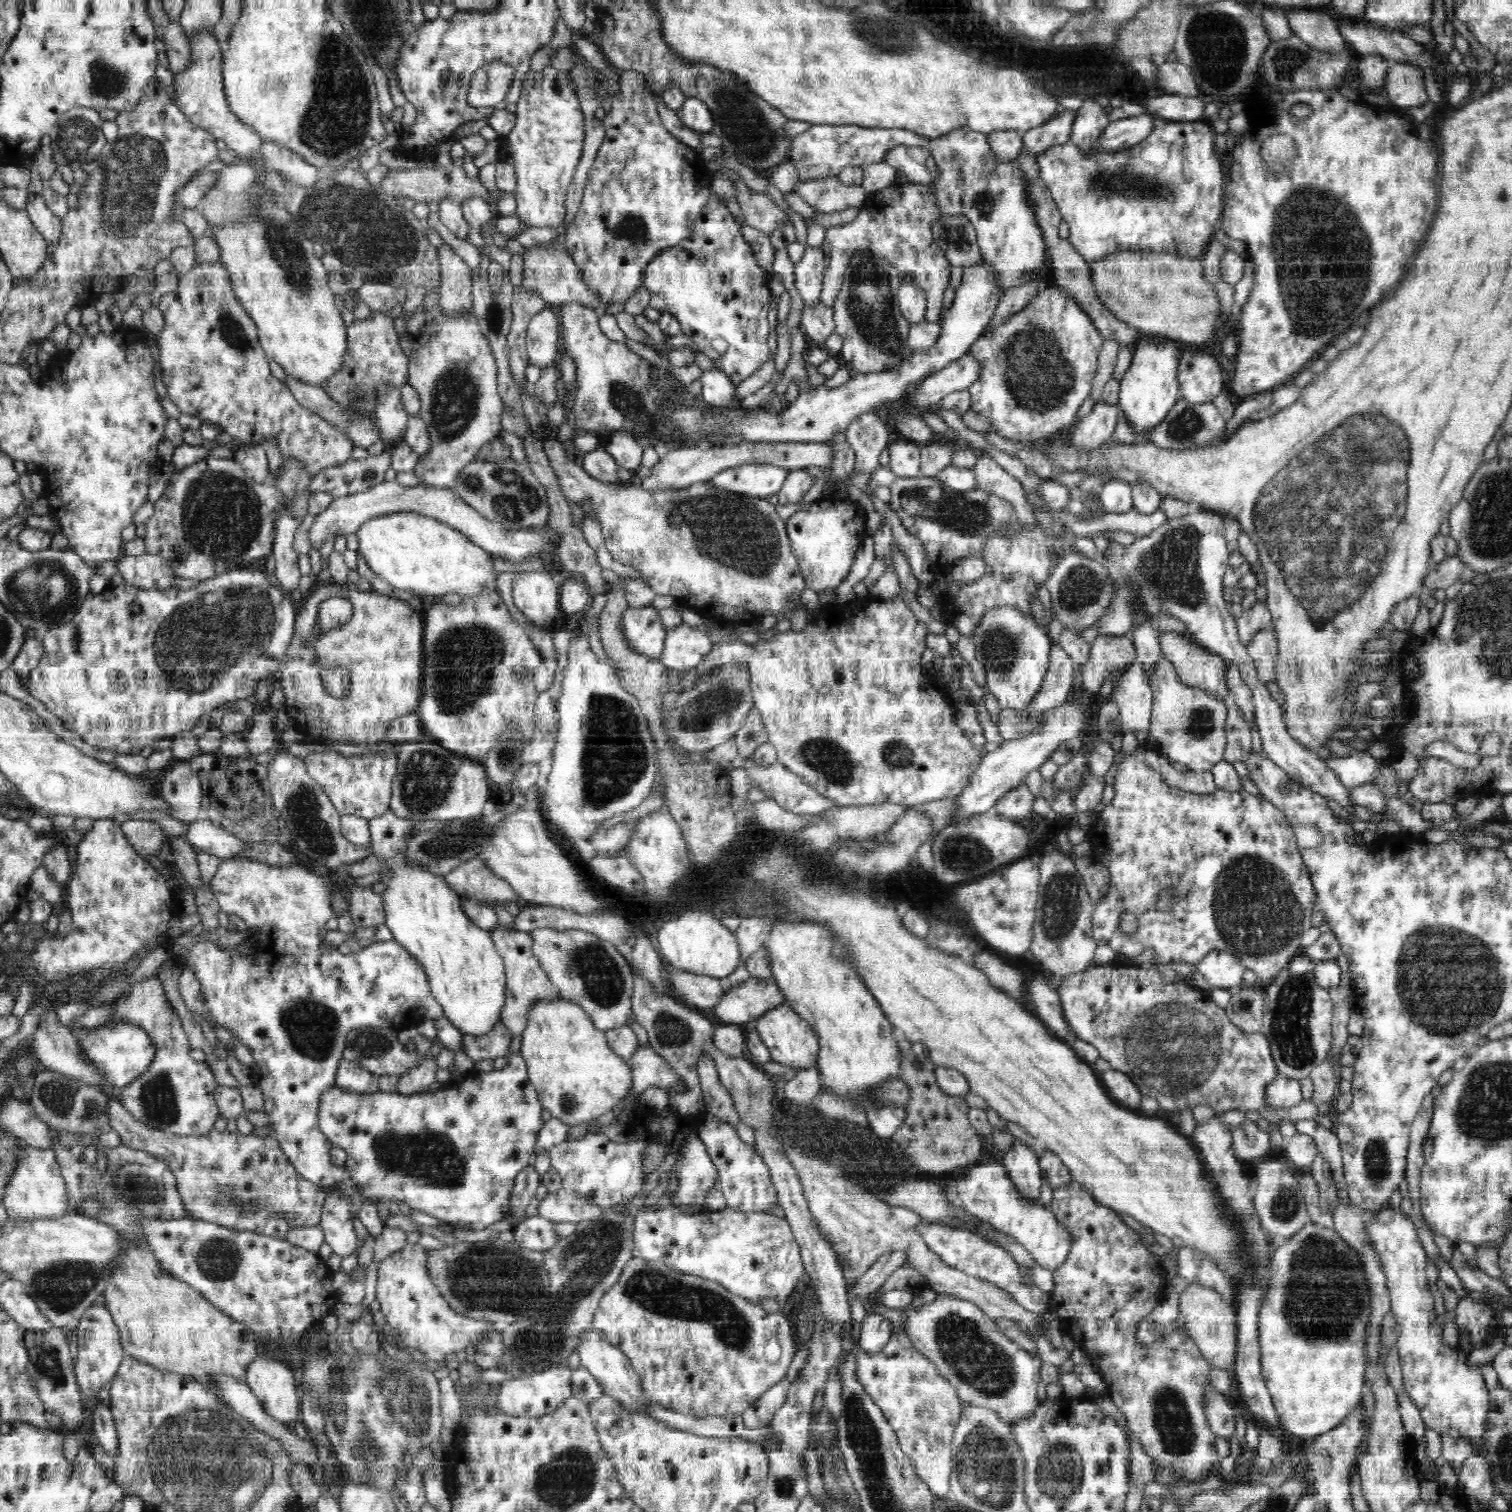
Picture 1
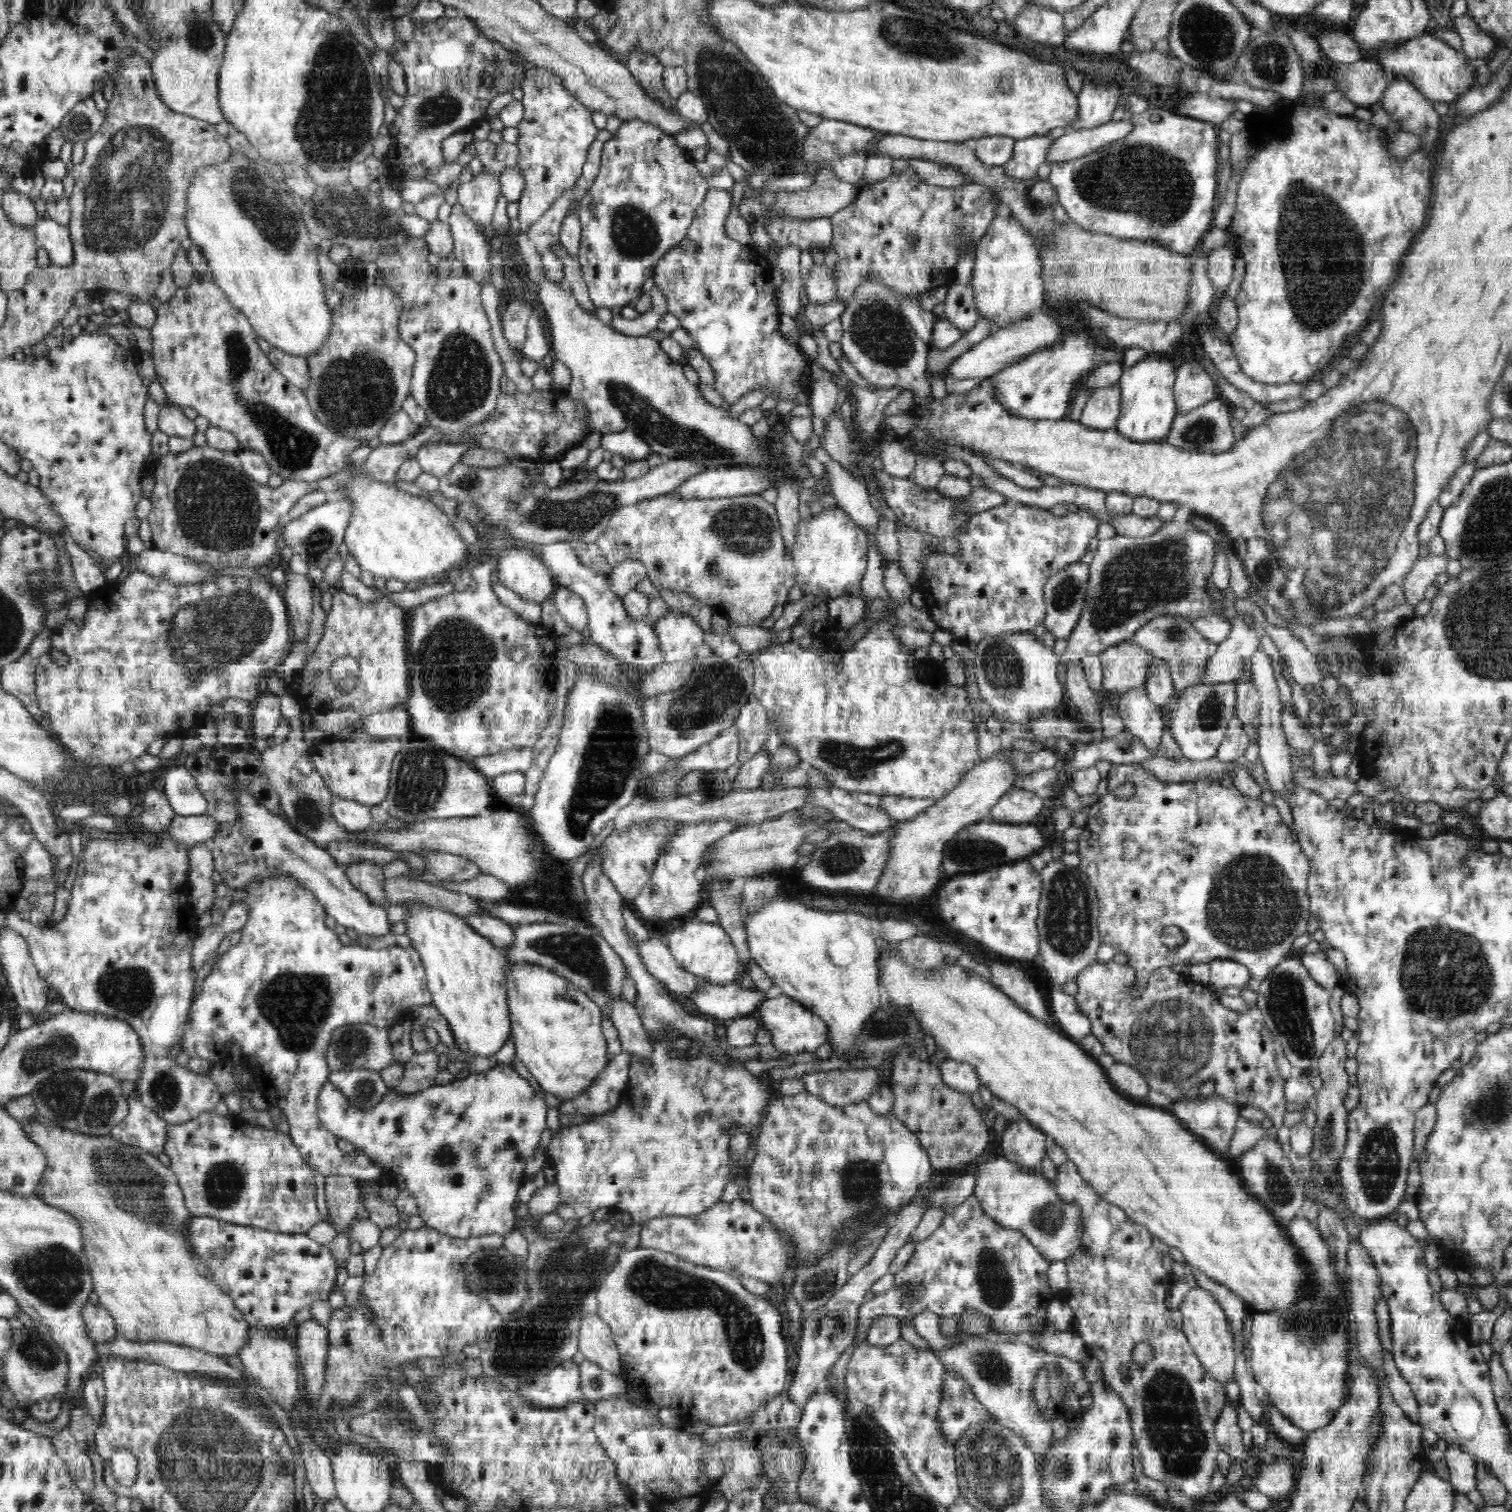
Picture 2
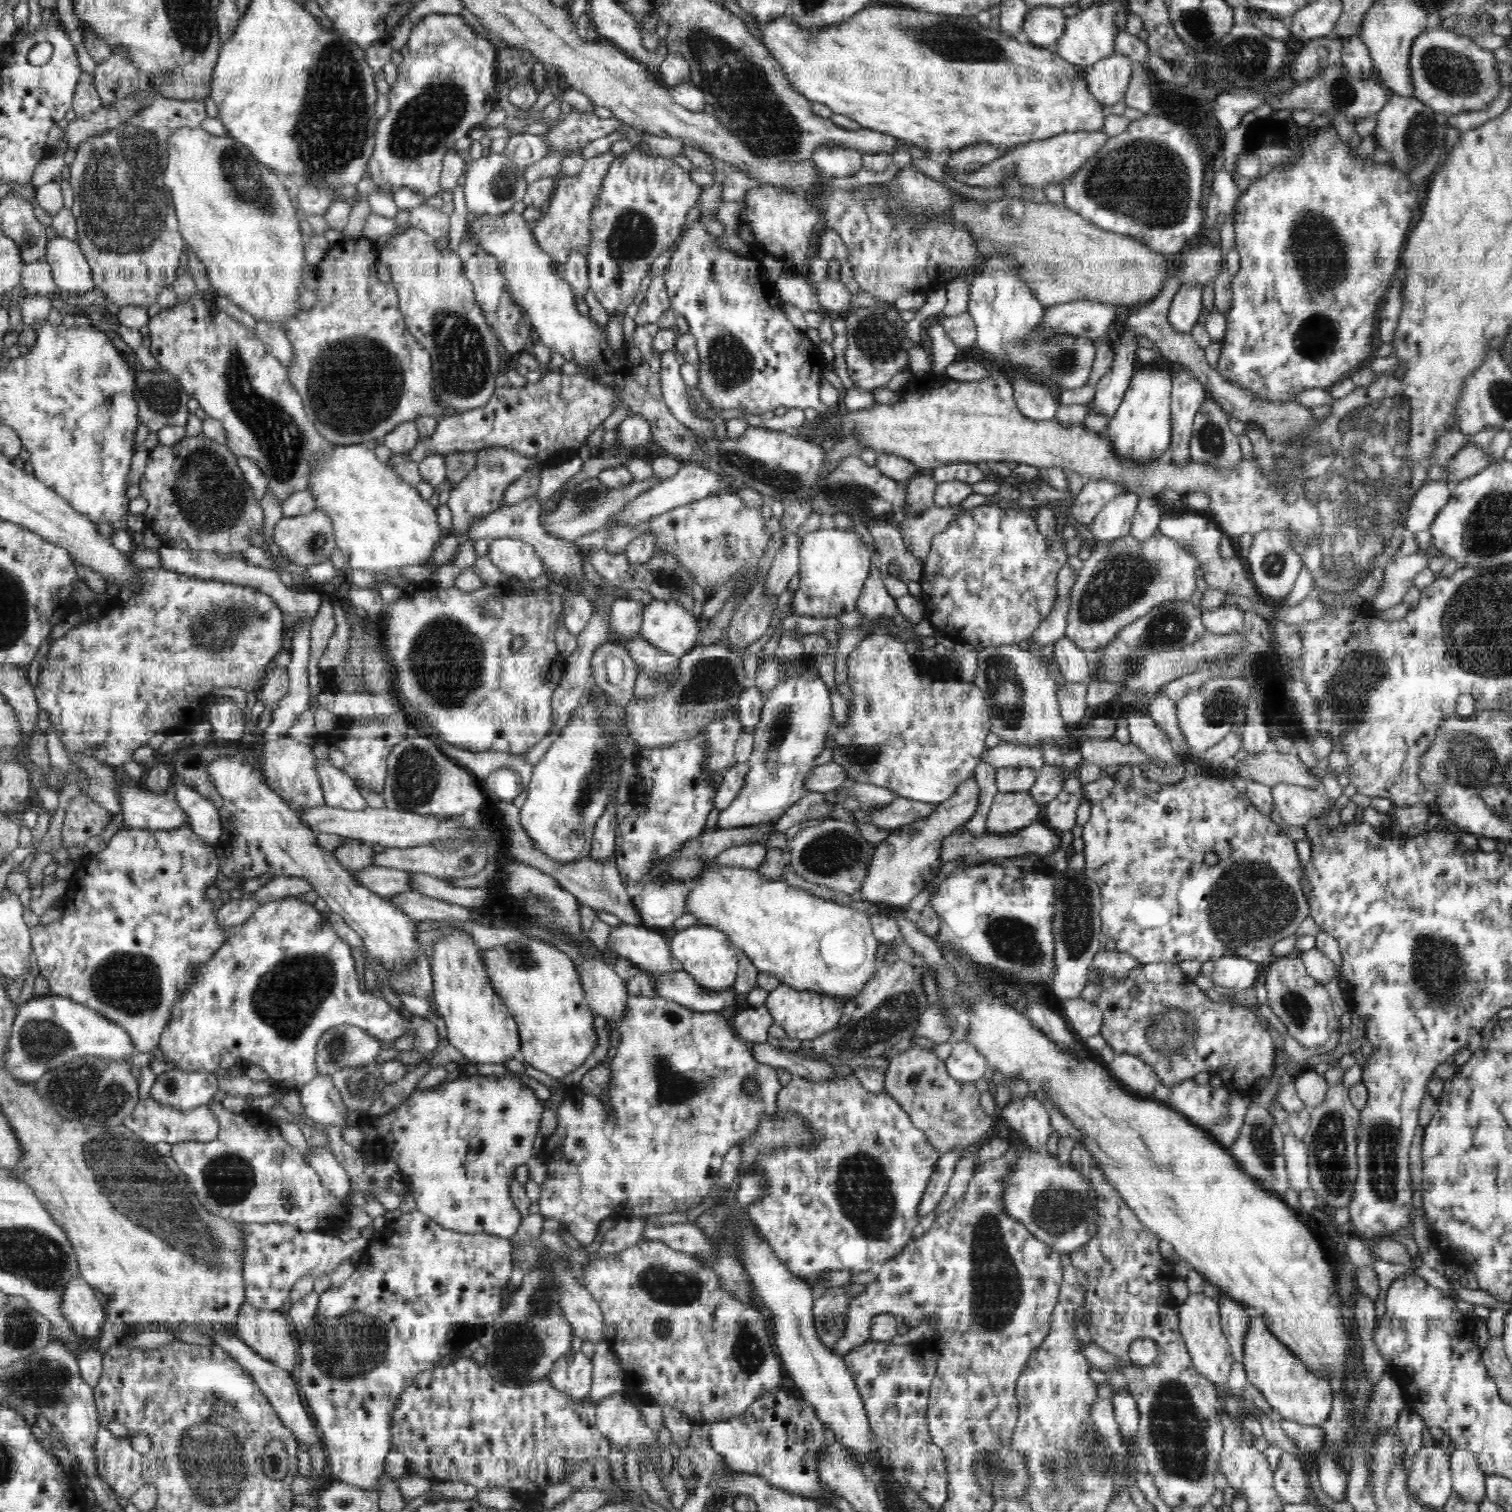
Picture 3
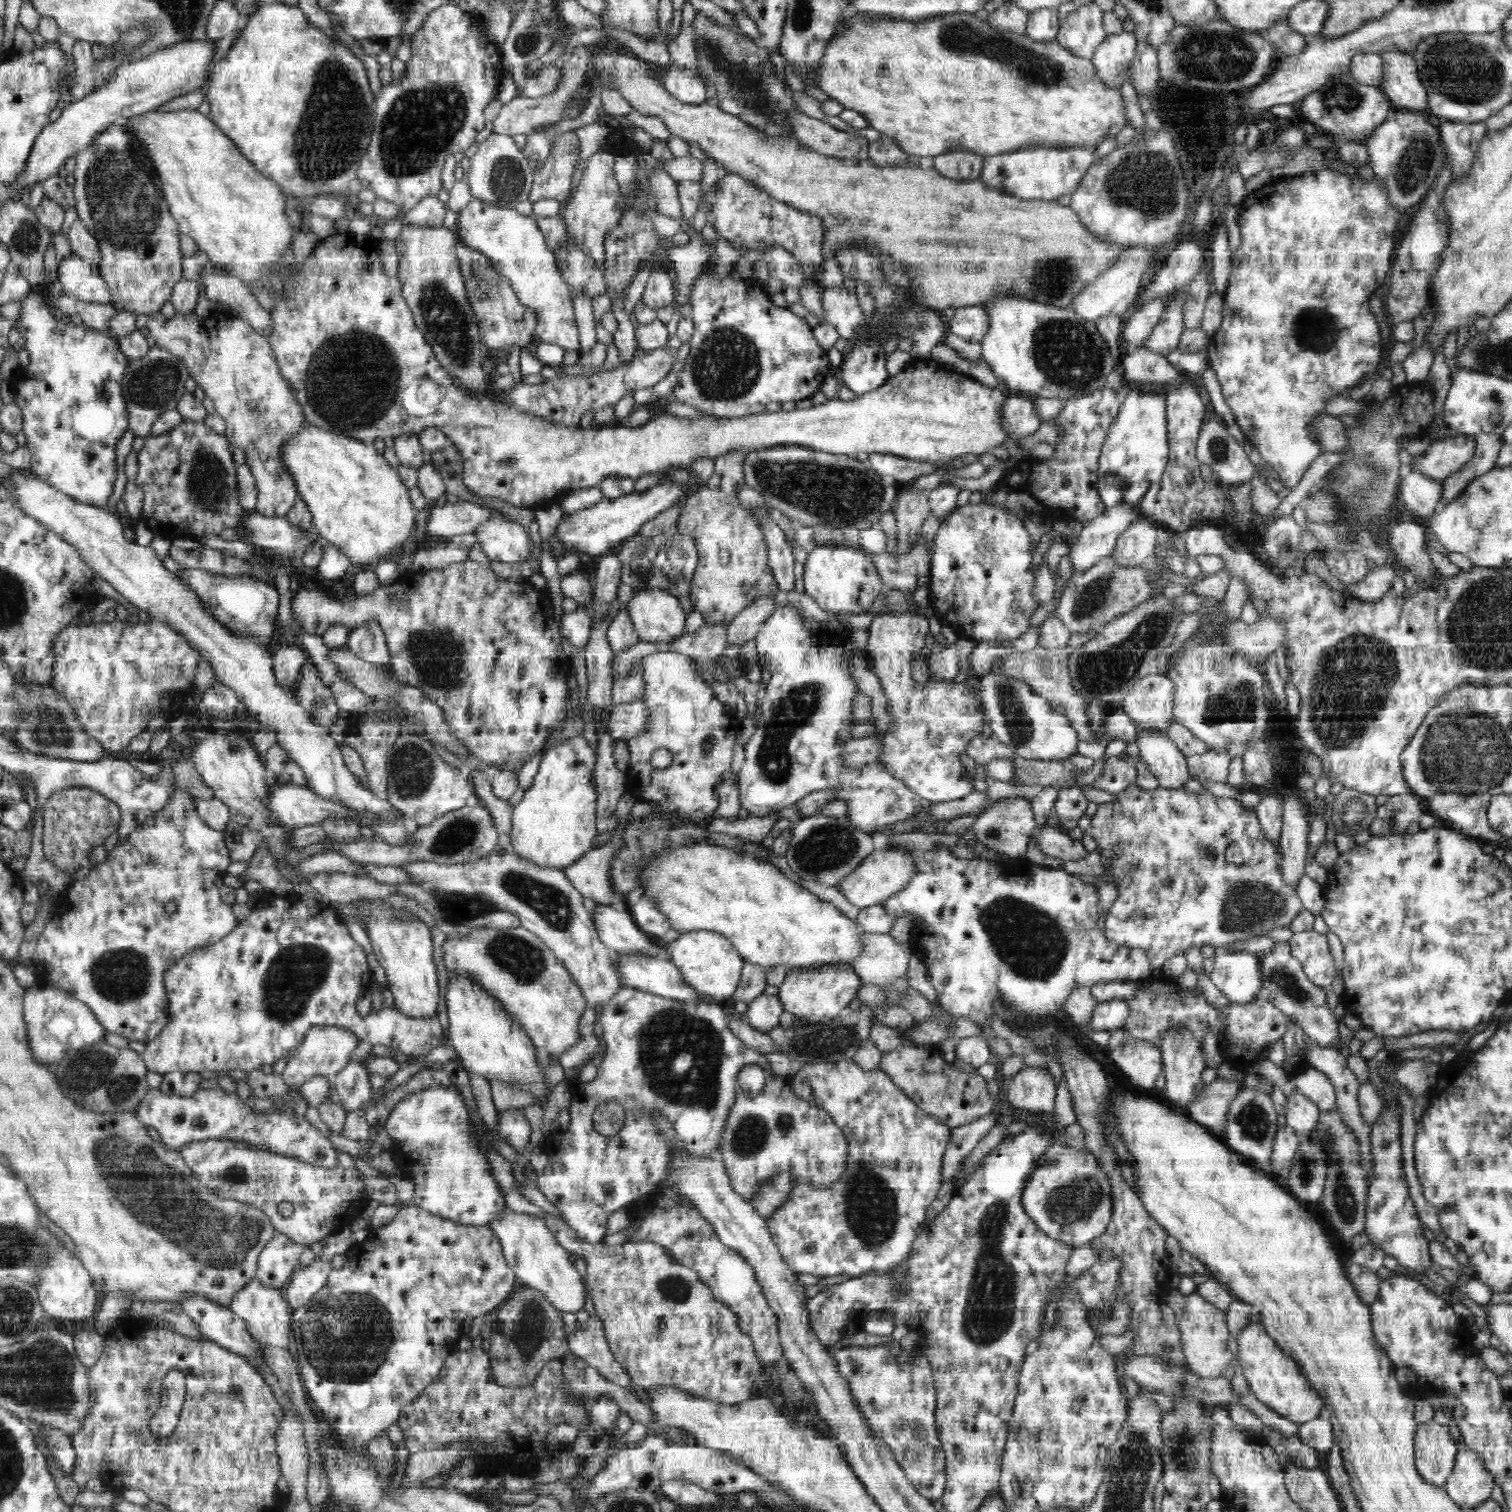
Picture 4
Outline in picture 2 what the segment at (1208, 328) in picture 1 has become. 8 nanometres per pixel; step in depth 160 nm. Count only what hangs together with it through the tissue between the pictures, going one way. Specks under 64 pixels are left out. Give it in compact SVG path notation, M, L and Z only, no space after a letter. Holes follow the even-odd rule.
M1071 219L1061 225L1054 222L1054 234L1050 238L1036 238L1039 258L1043 265L1043 280L1048 303L1053 309L1068 302L1088 304L1106 313L1126 319L1146 322L1181 323L1189 304L1189 287L1193 261L1188 255L1171 252L1152 242L1122 239L1108 234L1092 234L1082 230Z

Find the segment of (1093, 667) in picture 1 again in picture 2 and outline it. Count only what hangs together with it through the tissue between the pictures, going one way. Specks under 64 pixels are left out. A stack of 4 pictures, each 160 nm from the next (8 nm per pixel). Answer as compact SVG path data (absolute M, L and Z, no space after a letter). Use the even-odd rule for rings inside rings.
M1132 640L1112 645L1099 652L1102 663L1102 690L1123 693L1143 687L1153 654Z

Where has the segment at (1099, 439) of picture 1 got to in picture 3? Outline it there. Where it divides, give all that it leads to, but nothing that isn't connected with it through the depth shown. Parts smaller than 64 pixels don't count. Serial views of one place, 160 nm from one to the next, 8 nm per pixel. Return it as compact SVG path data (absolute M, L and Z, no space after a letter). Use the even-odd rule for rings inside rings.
M1126 331L1115 345L1112 368L1097 383L1096 393L1092 400L1093 410L1097 414L1103 414L1111 419L1122 403L1131 378L1139 367L1136 356L1138 336L1140 335L1134 331Z

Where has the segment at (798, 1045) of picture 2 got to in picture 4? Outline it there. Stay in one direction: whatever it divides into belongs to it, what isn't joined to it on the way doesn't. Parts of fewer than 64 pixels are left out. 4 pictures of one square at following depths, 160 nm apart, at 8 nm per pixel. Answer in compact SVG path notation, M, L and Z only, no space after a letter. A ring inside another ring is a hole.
M852 964L800 968L794 966L779 986L777 997L784 1011L794 1015L796 1021L805 1018L808 1023L831 1023L839 1016L845 1016L847 1006L857 998L862 982L854 972Z

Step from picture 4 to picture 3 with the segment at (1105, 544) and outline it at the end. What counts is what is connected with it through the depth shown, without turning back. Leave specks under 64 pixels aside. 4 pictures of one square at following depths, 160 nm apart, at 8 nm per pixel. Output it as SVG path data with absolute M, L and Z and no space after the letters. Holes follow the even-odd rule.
M1122 493L1112 497L1112 500L1104 505L1090 524L1094 536L1093 547L1098 543L1110 543L1131 534L1138 501L1137 493Z

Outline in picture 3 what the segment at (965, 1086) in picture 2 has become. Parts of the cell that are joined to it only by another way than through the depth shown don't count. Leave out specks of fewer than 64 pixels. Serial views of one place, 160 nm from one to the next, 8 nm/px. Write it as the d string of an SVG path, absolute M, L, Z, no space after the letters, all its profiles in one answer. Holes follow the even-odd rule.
M958 1041L952 1044L951 1053L945 1060L948 1074L958 1082L975 1082L986 1074L987 1062L973 1044Z

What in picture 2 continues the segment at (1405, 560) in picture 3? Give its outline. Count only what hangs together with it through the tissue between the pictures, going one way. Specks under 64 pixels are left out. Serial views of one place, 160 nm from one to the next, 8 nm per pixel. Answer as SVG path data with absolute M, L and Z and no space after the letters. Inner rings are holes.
M1433 555L1429 557L1418 558L1412 566L1412 570L1404 576L1404 595L1406 595L1406 602L1416 608L1422 600L1424 600L1424 594L1428 590L1428 586L1432 586L1432 582L1448 570L1448 556L1445 555Z

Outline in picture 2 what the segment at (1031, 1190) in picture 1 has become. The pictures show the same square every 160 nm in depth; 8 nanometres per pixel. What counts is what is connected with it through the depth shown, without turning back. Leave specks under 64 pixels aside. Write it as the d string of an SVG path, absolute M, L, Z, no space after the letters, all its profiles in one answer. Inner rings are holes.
M1023 1116L1019 1121L1008 1121L1002 1133L1003 1157L1036 1173L1045 1155L1048 1136Z

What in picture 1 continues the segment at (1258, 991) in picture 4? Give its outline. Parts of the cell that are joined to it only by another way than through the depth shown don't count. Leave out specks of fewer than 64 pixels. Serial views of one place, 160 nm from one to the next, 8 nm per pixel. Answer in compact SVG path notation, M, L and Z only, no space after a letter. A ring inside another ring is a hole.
M1214 951L1195 963L1210 986L1228 989L1234 985L1244 985L1244 971L1247 969L1238 957L1222 951Z

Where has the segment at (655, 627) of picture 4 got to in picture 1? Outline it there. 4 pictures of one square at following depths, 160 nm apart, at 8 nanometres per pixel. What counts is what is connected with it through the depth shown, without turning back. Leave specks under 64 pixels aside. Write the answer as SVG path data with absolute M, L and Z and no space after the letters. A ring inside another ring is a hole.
M682 623L666 630L660 661L676 672L686 672L696 668L710 650L712 641L702 629Z

